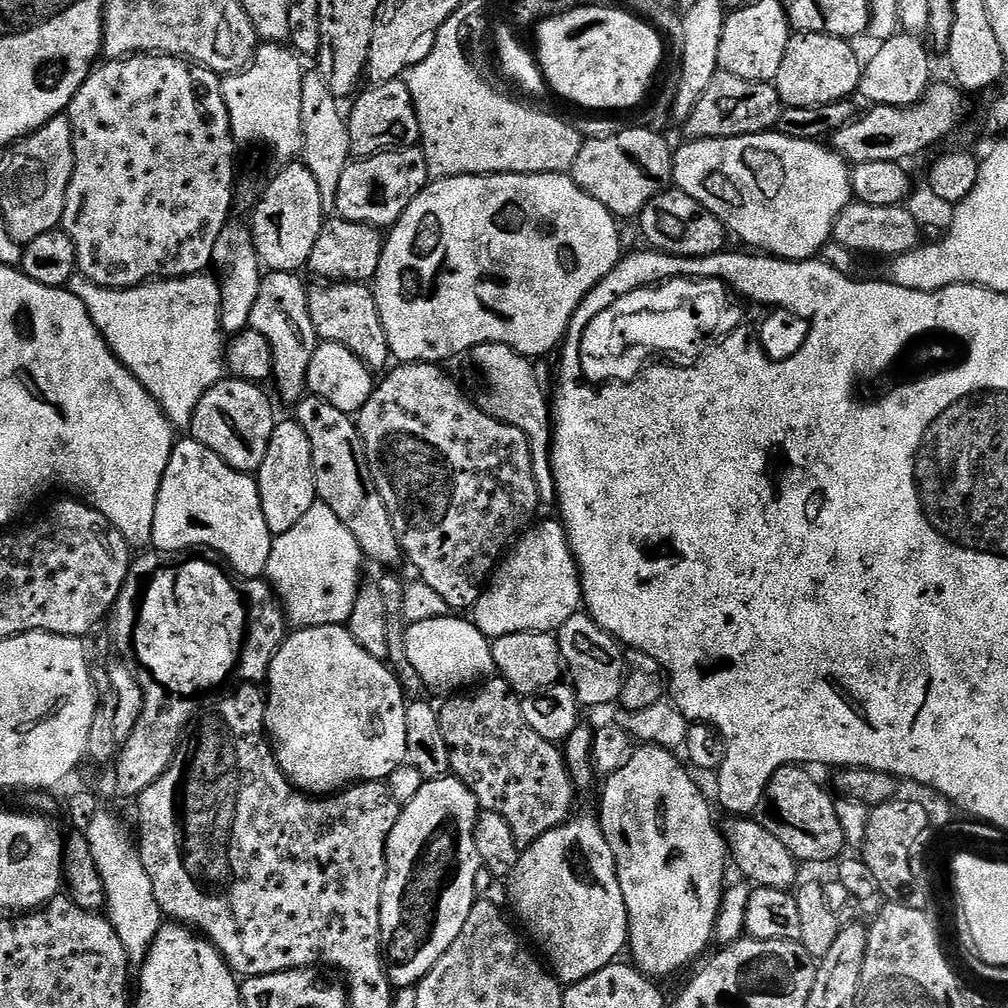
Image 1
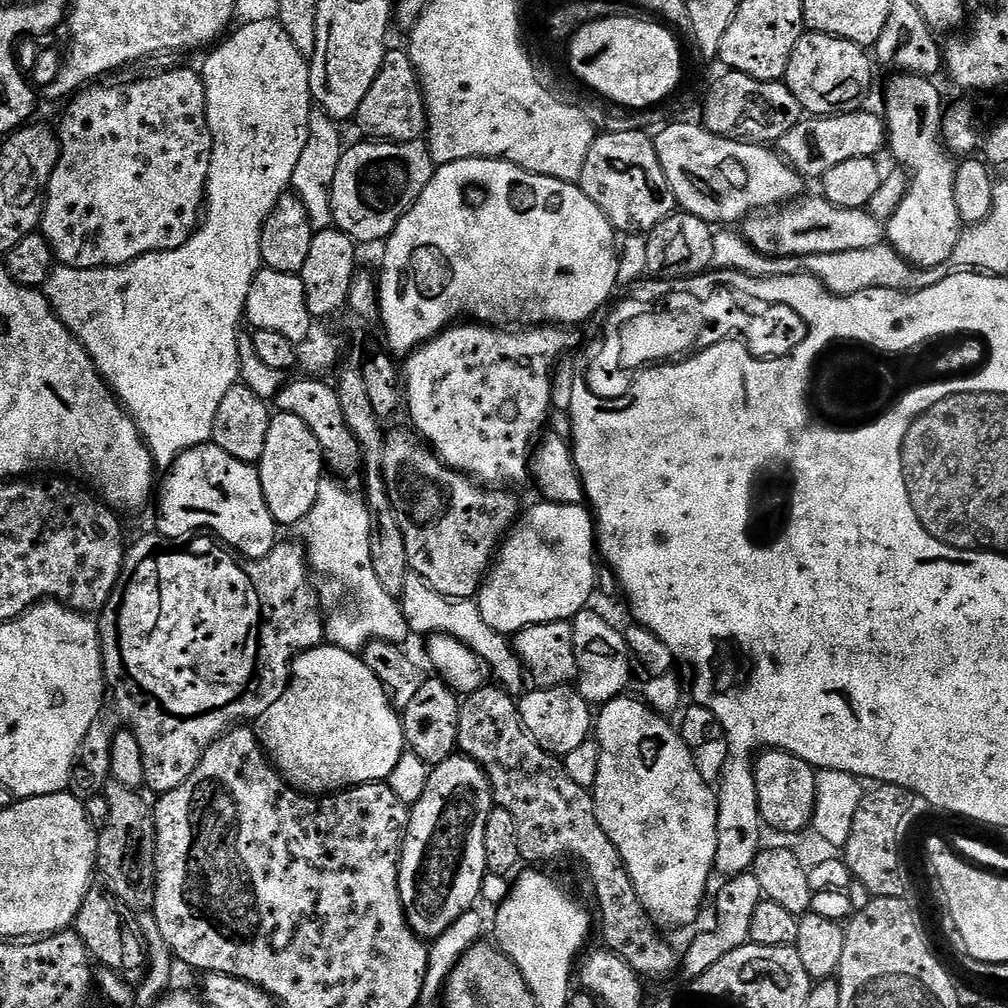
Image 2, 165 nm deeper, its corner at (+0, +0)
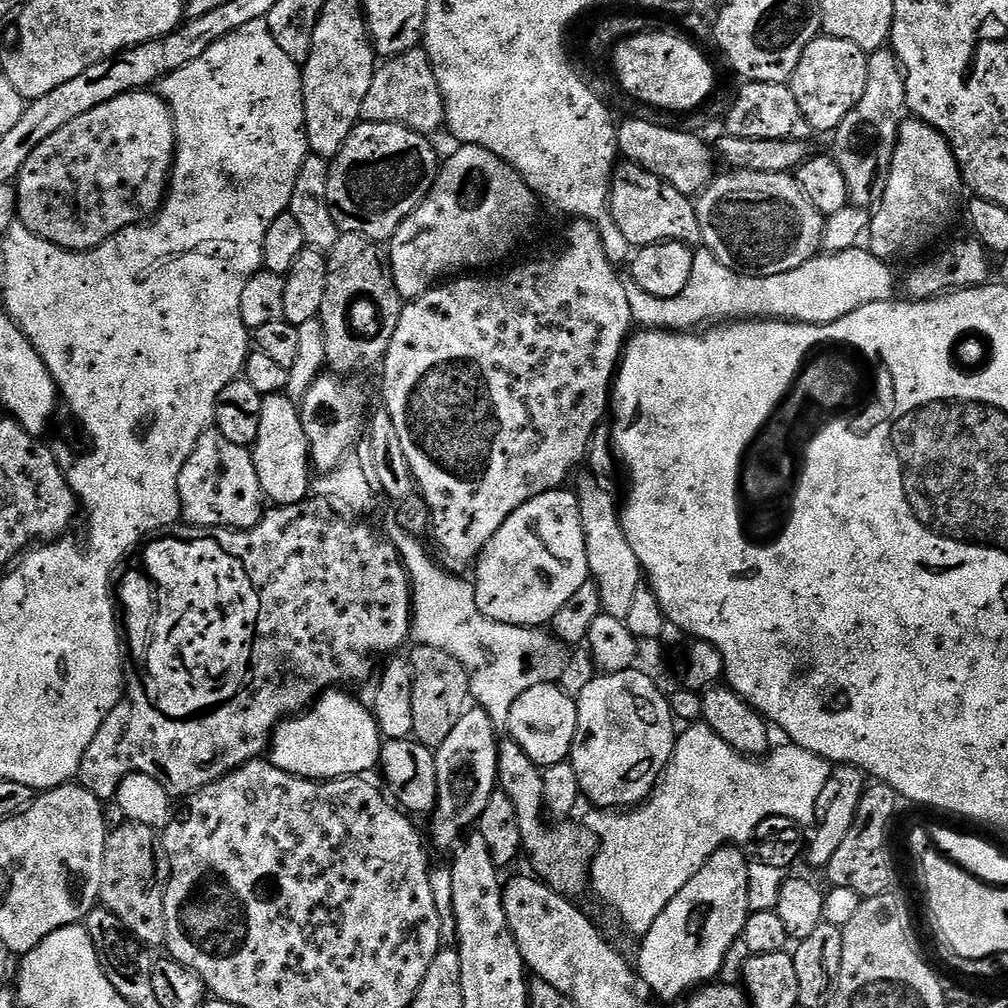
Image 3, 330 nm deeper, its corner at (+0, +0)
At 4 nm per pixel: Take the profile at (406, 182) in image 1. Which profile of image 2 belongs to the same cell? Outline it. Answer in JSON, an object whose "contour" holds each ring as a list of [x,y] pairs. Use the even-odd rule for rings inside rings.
{"contour":[[[423,139],[410,142],[364,142],[353,148],[345,147],[341,154],[341,162],[335,171],[332,186],[332,197],[329,206],[332,208],[333,225],[351,236],[361,245],[372,244],[375,240],[387,241],[398,226],[398,222],[408,213],[410,206],[426,190],[430,182],[434,165],[427,143]]]}

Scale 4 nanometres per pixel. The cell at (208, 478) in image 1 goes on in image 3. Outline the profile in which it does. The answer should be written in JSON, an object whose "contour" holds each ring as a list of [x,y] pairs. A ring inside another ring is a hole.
{"contour":[[[209,430],[198,438],[198,446],[194,446],[194,454],[182,466],[182,474],[178,478],[178,494],[180,510],[185,525],[193,528],[234,528],[247,530],[255,528],[266,511],[264,492],[258,482],[258,470],[254,470],[252,453],[249,449],[238,446],[226,438],[226,434]]]}

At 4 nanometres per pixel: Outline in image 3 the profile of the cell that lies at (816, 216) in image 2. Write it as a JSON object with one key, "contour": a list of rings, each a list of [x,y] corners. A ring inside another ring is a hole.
{"contour":[[[735,170],[725,173],[725,176],[717,175],[694,200],[703,247],[708,248],[710,254],[722,262],[722,266],[743,276],[770,278],[770,274],[786,274],[786,270],[798,270],[802,262],[810,262],[815,256],[821,255],[820,243],[826,218],[814,206],[814,202],[806,198],[793,173],[754,174]]]}

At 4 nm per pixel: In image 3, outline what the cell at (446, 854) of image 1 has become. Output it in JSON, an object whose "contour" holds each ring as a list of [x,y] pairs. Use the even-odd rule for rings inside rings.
{"contour":[[[479,706],[467,709],[442,746],[438,748],[435,758],[435,769],[438,773],[438,798],[436,809],[431,812],[432,836],[440,848],[455,849],[462,837],[479,821],[482,810],[486,810],[486,802],[497,792],[497,750],[499,737],[496,736],[496,722]]]}

